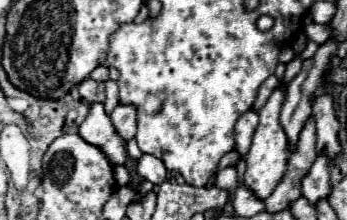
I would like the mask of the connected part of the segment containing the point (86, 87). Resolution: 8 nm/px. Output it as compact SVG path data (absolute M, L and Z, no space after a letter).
M85 79L83 83L79 83L79 95L83 101L91 103L103 103L105 101L105 85L93 79Z

